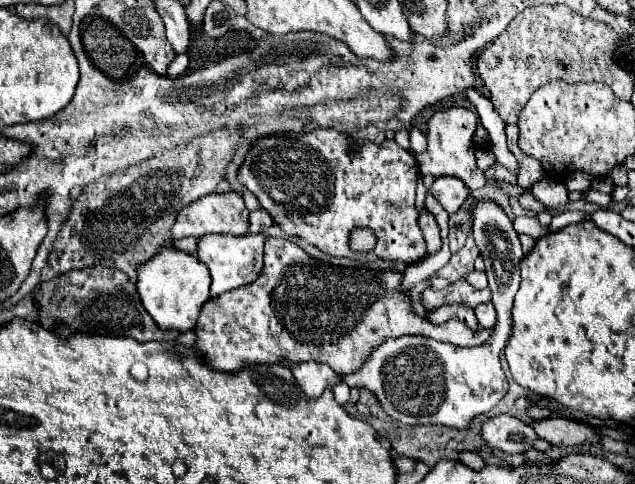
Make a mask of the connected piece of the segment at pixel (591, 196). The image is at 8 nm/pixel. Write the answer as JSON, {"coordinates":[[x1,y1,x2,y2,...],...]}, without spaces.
{"coordinates":[[587,189,587,193,585,193,583,201,595,203,595,205,599,205,599,207,606,209,607,205,609,205,609,201,611,201,611,195,605,195,605,193,595,191,595,189]]}

